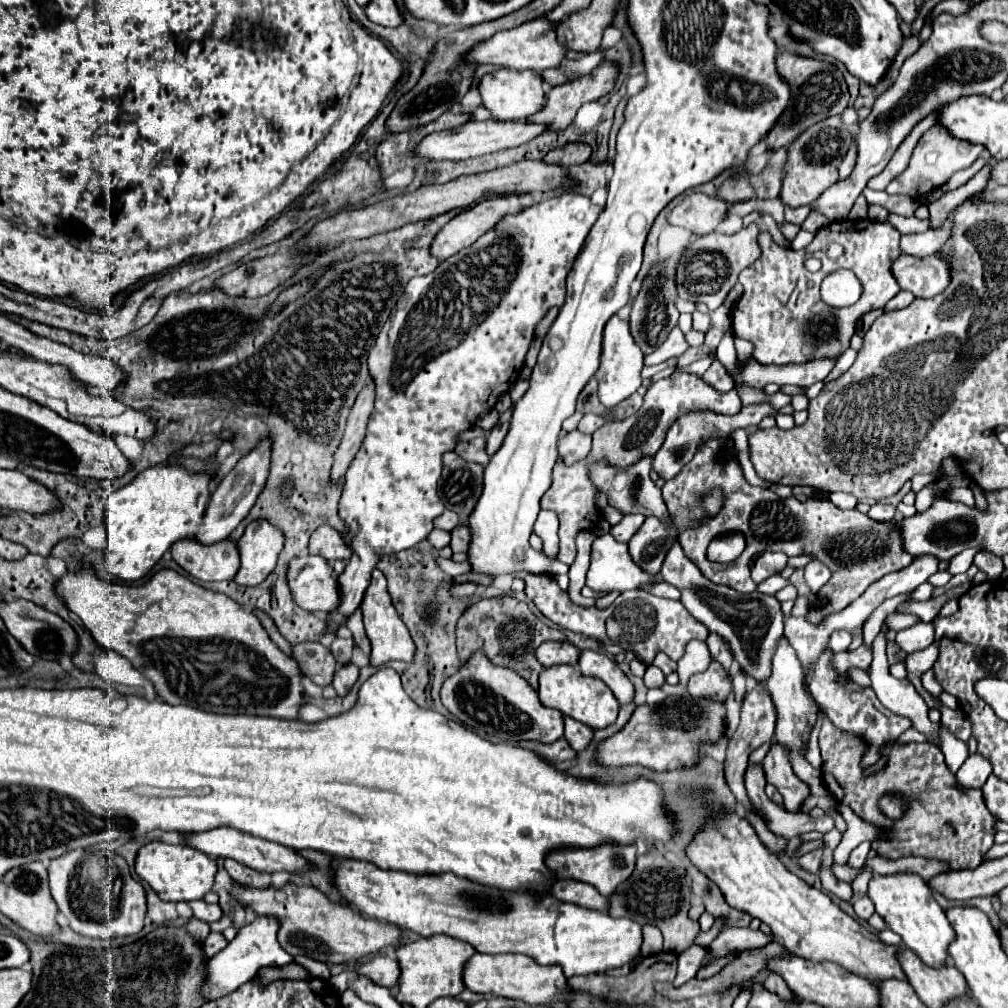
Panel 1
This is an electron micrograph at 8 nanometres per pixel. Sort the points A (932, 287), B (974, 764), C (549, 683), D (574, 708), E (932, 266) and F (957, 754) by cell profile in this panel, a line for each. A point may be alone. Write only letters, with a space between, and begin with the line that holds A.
A E
B
C D
F

